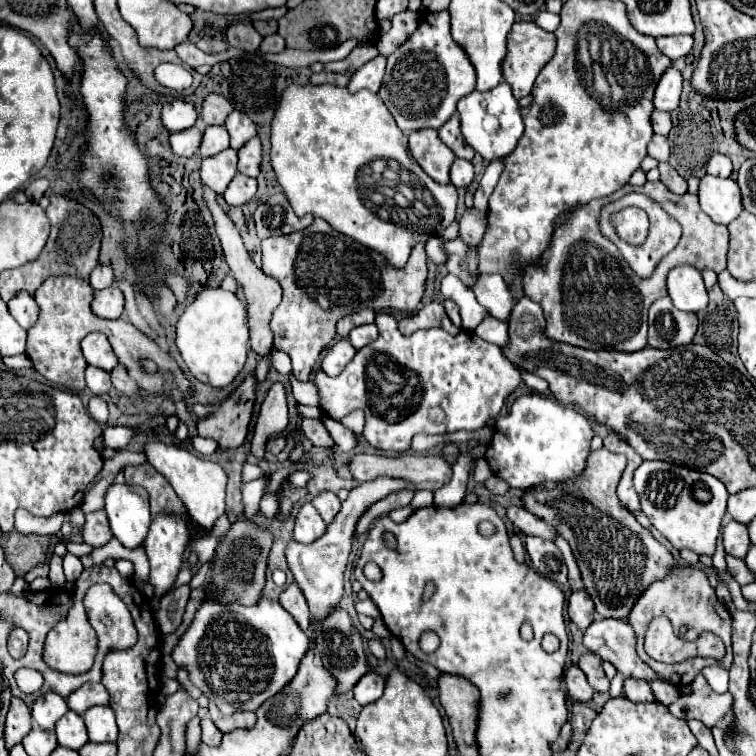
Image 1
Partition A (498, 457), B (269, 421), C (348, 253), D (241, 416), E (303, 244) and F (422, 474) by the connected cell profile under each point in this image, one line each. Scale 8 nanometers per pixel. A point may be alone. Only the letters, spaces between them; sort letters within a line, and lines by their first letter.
A
B
C E
D
F

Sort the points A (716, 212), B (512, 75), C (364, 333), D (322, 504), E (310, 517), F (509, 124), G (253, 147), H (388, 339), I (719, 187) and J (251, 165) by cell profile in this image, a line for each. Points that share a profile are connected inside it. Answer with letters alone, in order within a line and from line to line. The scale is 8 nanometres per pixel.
A I
B
C
D
E
F
G J
H

